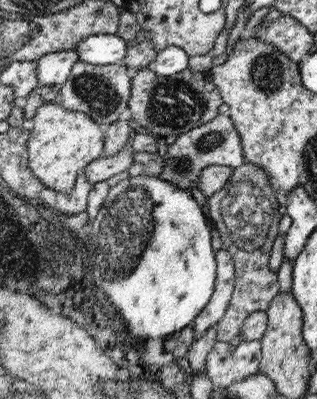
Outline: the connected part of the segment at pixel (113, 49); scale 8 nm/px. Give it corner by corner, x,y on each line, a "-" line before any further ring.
112,34
90,35
80,41
74,50
77,61
106,65
120,62
130,44

